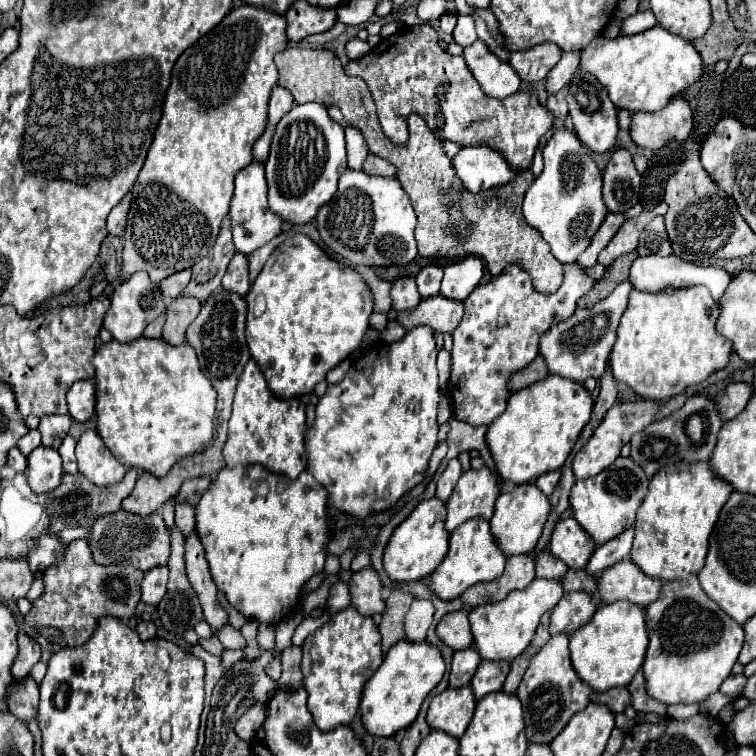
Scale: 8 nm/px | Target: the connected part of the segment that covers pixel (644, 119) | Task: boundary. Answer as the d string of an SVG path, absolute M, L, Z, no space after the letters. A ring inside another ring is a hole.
M677 96L663 110L635 112L631 122L631 140L645 150L661 150L669 142L687 140L693 128L693 114L687 102Z

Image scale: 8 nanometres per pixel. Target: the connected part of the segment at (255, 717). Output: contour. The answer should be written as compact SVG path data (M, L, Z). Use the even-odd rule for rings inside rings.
M255 704L251 710L247 710L235 724L235 734L241 740L251 740L257 732L257 728L263 724L265 720L265 706L263 704Z

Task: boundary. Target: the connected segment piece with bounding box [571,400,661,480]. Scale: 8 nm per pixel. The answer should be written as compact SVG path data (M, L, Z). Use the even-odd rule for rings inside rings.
M641 400L641 402L617 402L609 408L609 412L605 414L603 422L597 426L597 430L593 432L593 436L587 440L587 444L573 456L571 468L577 480L585 480L591 478L595 474L599 474L603 468L611 466L611 462L615 462L615 458L619 458L619 452L625 444L629 444L631 436L635 432L641 432L645 426L649 426L655 420L655 412L657 406L661 402L651 402L651 400Z

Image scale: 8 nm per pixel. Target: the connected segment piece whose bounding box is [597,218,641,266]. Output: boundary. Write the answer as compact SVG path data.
M629 218L625 220L625 224L619 228L617 236L609 242L609 246L599 254L597 262L603 264L603 266L609 266L613 260L617 260L619 256L623 254L629 254L637 248L637 242L639 242L639 234L641 234L641 228L637 226L637 220L635 218Z

